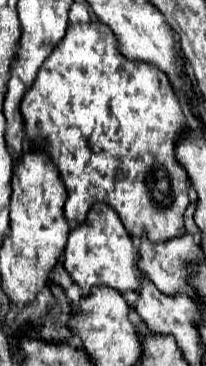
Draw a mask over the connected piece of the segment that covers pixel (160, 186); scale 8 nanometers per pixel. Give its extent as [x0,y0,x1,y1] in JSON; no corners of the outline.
[22,23,190,243]

